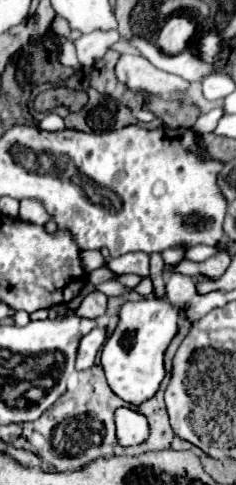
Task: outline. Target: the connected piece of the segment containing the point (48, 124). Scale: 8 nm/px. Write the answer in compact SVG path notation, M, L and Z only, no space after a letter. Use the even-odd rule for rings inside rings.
M47 114L41 122L39 122L39 128L41 130L47 130L47 132L59 132L65 128L63 124L63 118L57 116L57 114Z

